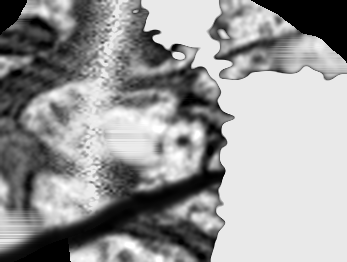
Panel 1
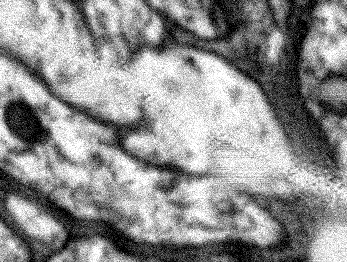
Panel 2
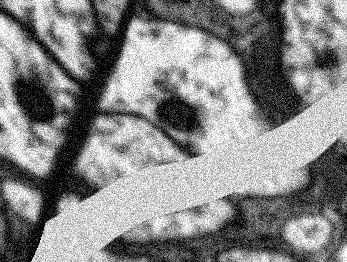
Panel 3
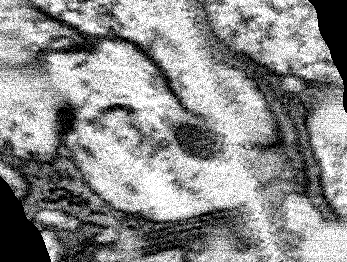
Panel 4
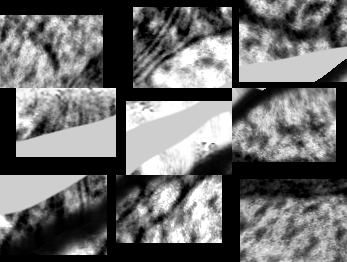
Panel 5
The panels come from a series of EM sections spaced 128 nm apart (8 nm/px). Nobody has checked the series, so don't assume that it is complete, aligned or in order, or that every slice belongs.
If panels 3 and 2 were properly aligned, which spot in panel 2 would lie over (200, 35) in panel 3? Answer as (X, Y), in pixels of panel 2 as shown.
(208, 49)

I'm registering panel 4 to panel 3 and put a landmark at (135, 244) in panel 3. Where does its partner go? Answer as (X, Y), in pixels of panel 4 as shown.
(261, 71)

